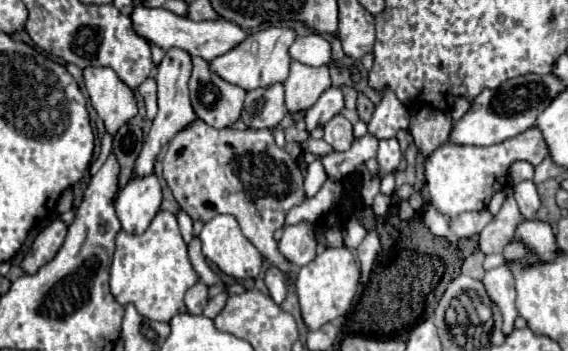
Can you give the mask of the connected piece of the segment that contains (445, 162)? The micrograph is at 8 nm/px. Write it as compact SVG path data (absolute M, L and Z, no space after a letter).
M531 126L525 132L493 146L443 144L427 158L425 164L429 204L435 206L435 210L449 220L457 218L461 212L483 210L487 208L491 196L497 190L505 188L507 170L515 160L527 160L533 166L537 166L545 156L547 156L547 146L537 126Z

